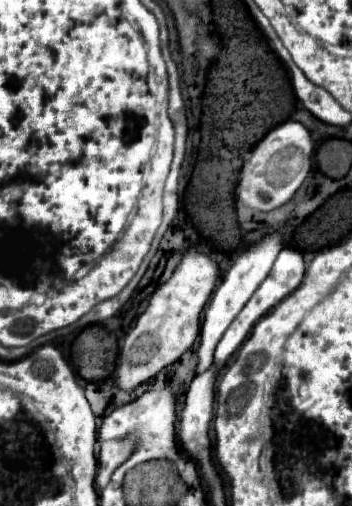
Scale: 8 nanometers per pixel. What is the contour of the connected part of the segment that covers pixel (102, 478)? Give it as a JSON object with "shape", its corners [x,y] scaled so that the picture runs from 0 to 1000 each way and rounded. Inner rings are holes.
{"shape":[[[307,870],[284,874],[284,897],[278,897],[278,933],[273,933],[273,960],[290,968],[307,953],[318,933],[369,905],[381,874],[375,870]]]}

